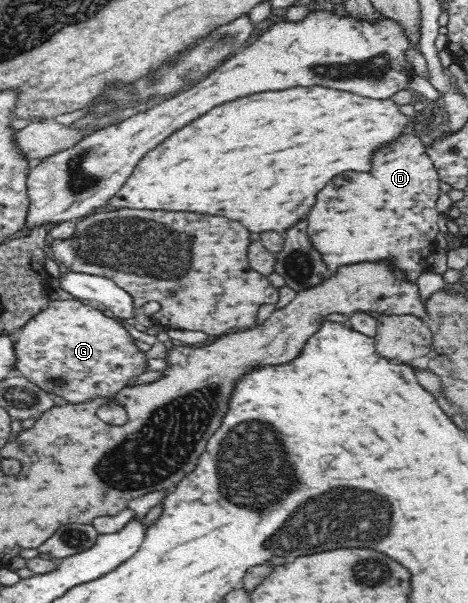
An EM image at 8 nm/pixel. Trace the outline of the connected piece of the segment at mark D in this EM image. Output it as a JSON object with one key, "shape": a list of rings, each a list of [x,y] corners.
{"shape":[[[402,134],[400,139],[394,141],[392,147],[376,151],[376,155],[372,157],[372,171],[368,173],[348,171],[332,179],[332,183],[320,191],[316,205],[306,217],[307,236],[333,274],[338,271],[338,267],[344,265],[386,260],[406,272],[405,281],[417,283],[418,277],[429,270],[427,257],[436,247],[435,237],[439,232],[436,224],[438,195],[440,195],[439,175],[433,161],[428,157],[424,144],[413,134]]]}

